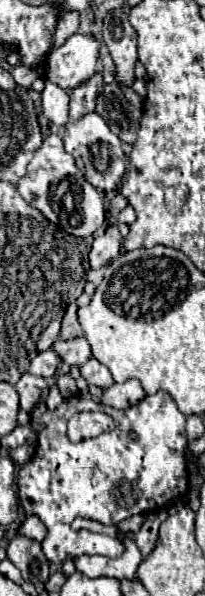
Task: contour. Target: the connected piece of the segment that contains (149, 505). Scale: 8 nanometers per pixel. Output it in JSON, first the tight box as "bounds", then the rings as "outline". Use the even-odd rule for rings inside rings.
{"bounds":[18,391,188,561],"outline":[[[166,391],[146,395],[138,405],[128,409],[114,409],[92,401],[90,397],[72,395],[54,411],[46,411],[38,429],[38,449],[32,467],[20,469],[18,497],[24,511],[38,515],[48,527],[48,535],[42,541],[48,561],[64,561],[66,555],[118,557],[124,551],[120,539],[90,531],[72,531],[70,521],[78,515],[104,525],[118,525],[136,513],[156,511],[184,499],[188,493],[188,441],[184,427],[186,417],[178,411],[174,399]],[[74,411],[104,411],[114,419],[116,427],[96,439],[70,443],[66,437],[66,419],[70,419]],[[130,431],[138,437],[128,439]]]}

